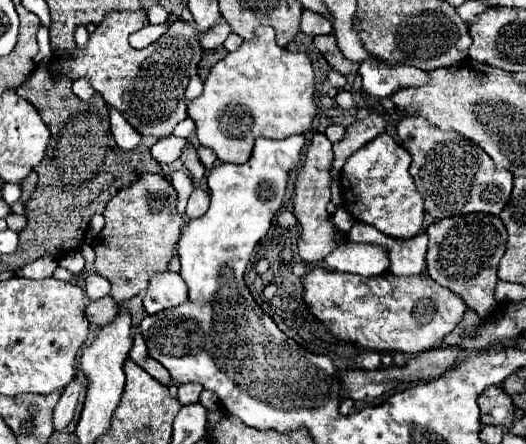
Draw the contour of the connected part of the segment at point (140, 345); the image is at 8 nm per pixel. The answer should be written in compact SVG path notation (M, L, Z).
M141 334L135 336L135 344L133 344L131 352L129 352L129 358L131 358L135 364L139 364L145 372L149 372L157 382L161 382L161 384L165 384L165 386L169 384L171 376L169 376L167 368L163 368L157 360L153 360L153 358L147 354L147 346L145 346L145 340L143 340Z

